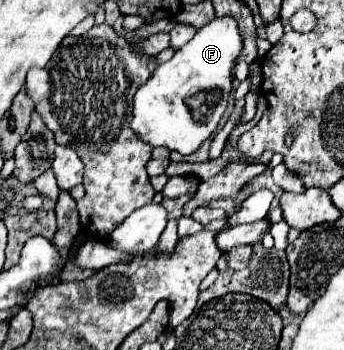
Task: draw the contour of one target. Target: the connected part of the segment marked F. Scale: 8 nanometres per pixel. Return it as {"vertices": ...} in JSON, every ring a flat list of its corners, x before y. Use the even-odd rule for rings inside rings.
{"vertices":[[216,16,206,26,198,28,194,38,184,44,172,60,160,64,150,80,136,92,132,130,152,146,168,146,184,156,192,154,216,130,218,120,226,110,228,94,232,90,232,70,242,58,242,48,244,40,236,18],[200,92,206,94,208,112,196,118,188,100]]}

